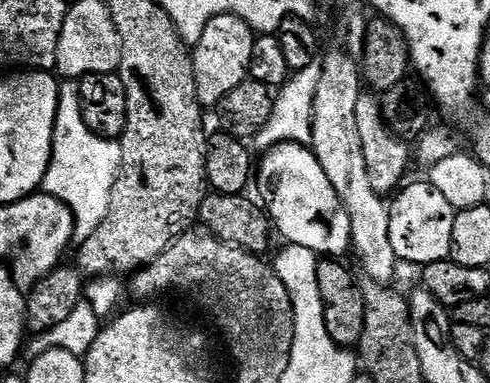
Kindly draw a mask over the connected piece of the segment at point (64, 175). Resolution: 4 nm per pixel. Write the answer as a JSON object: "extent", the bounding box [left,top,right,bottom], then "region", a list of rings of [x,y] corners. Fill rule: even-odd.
{"extent":[43,80,121,244],"region":[[[65,80],[60,83],[61,99],[57,109],[57,123],[53,133],[53,155],[45,173],[43,183],[44,193],[55,196],[71,208],[73,218],[77,222],[73,229],[73,241],[80,244],[86,242],[103,224],[109,215],[111,192],[115,188],[115,180],[121,172],[121,152],[114,148],[115,142],[111,138],[100,138],[87,128],[81,115],[81,88],[76,81]],[[69,150],[77,150],[72,154]],[[93,150],[105,150],[96,154]]]}

